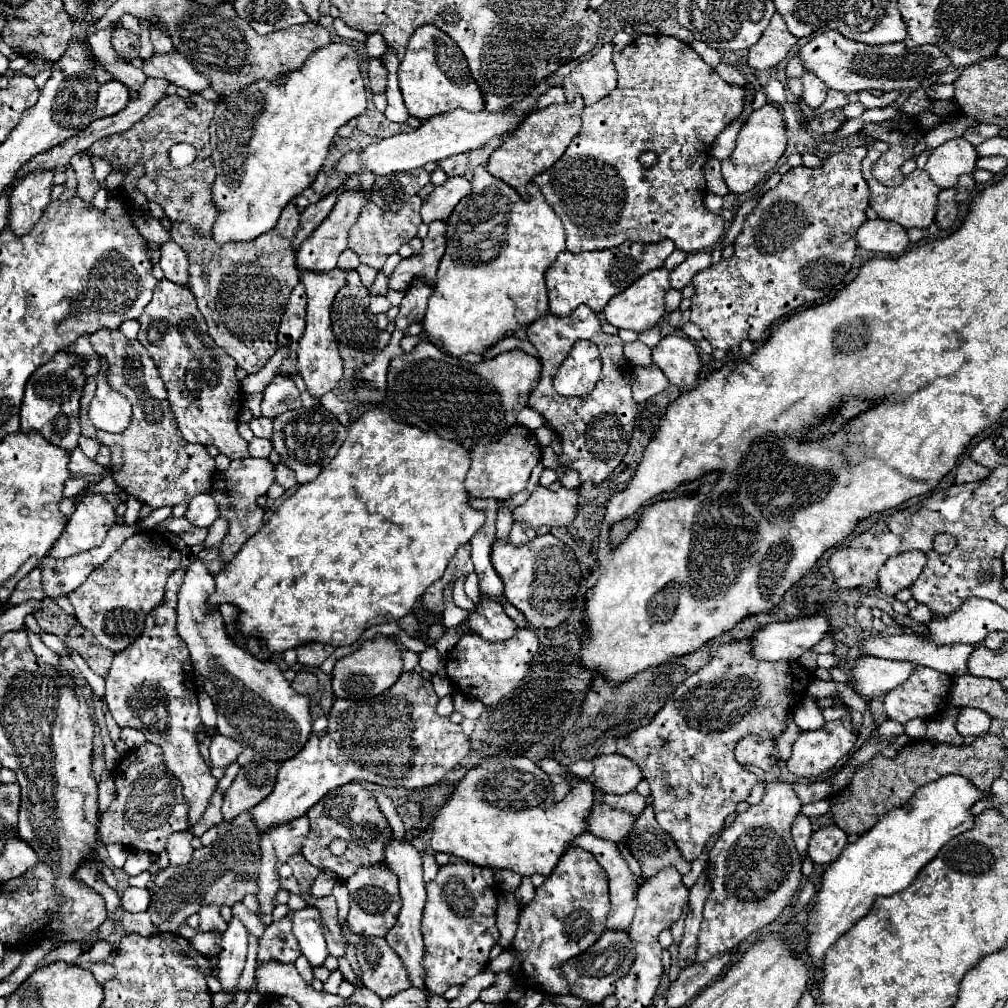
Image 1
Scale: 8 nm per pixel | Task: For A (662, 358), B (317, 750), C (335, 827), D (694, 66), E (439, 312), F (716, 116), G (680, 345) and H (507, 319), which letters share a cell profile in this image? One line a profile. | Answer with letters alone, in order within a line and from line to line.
A G
B
C
D F
E H

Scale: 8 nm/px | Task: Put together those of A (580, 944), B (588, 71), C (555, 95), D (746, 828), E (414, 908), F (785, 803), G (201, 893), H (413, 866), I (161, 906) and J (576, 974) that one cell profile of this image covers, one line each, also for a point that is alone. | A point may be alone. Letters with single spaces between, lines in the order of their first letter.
A
B
C
D F
E H
G I
J

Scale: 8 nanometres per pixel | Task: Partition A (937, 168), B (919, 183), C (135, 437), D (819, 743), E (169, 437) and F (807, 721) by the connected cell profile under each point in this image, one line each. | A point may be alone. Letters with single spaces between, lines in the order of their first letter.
A
B
C E
D
F

